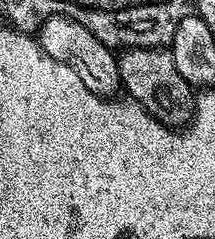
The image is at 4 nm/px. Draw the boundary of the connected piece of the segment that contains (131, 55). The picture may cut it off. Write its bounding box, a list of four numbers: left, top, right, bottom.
[117,47,196,127]

